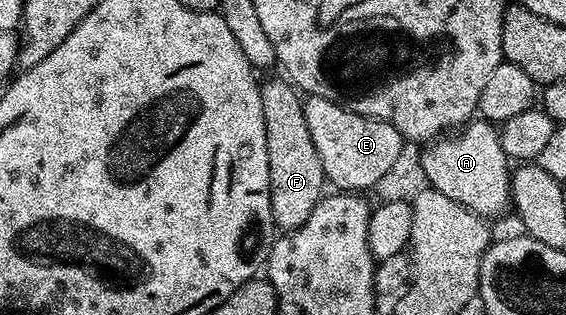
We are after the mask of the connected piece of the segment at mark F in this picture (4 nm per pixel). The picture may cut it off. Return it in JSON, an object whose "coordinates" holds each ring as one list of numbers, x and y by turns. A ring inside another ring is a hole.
{"coordinates":[[280,79,261,84,261,101,267,130,271,214,274,225,286,233,294,232,307,222,307,218,311,218,315,206,326,195,327,181,315,142,311,142,311,130,307,130,307,118,303,118,302,93,288,79]]}

